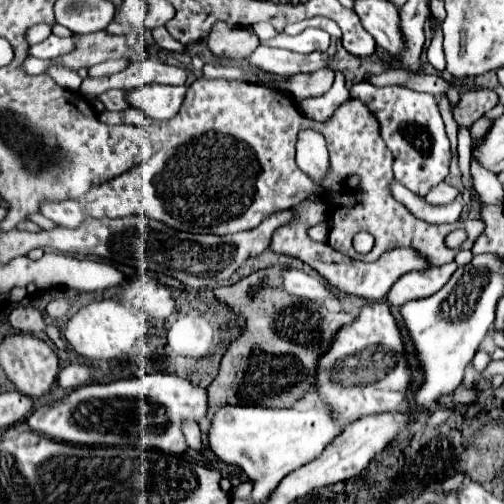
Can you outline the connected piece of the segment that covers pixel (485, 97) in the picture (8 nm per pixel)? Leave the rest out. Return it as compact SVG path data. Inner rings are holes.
M489 89L467 91L461 95L461 101L453 109L453 115L455 115L459 125L471 127L483 113L487 113L495 105L497 105L497 93L493 93Z

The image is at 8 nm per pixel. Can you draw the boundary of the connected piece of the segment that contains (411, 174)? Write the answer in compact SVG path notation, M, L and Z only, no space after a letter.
M359 81L359 83L353 83L353 87L349 89L349 95L351 99L359 99L361 103L365 103L369 111L377 117L381 127L381 137L387 149L393 153L393 175L397 181L401 181L415 195L425 195L431 187L439 185L447 177L449 159L451 159L449 139L437 109L437 99L431 93L417 93L407 87L375 87L369 81Z

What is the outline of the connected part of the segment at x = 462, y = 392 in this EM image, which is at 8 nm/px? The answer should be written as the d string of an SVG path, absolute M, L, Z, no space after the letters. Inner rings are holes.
M461 385L451 397L443 397L441 407L457 407L457 405L471 405L475 401L475 387Z

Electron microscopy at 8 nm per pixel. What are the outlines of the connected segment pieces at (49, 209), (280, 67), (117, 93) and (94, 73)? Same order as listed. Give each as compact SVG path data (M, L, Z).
M47 201L41 205L41 213L51 221L55 221L57 225L69 229L79 227L87 219L87 213L83 211L83 205L79 201L61 201L61 203Z
M259 45L253 55L249 57L249 61L269 73L277 73L277 75L285 75L285 73L307 73L307 71L317 71L317 69L325 69L329 65L329 55L327 53L293 53L293 51L285 51L285 49L273 49L273 47L265 47Z
M109 89L109 91L105 91L103 95L99 95L99 99L107 105L109 111L123 111L123 109L131 107L131 105L127 103L125 95L127 95L127 91L123 91L123 89Z
M105 61L95 67L89 67L89 77L109 77L113 73L123 71L129 65L129 61Z

